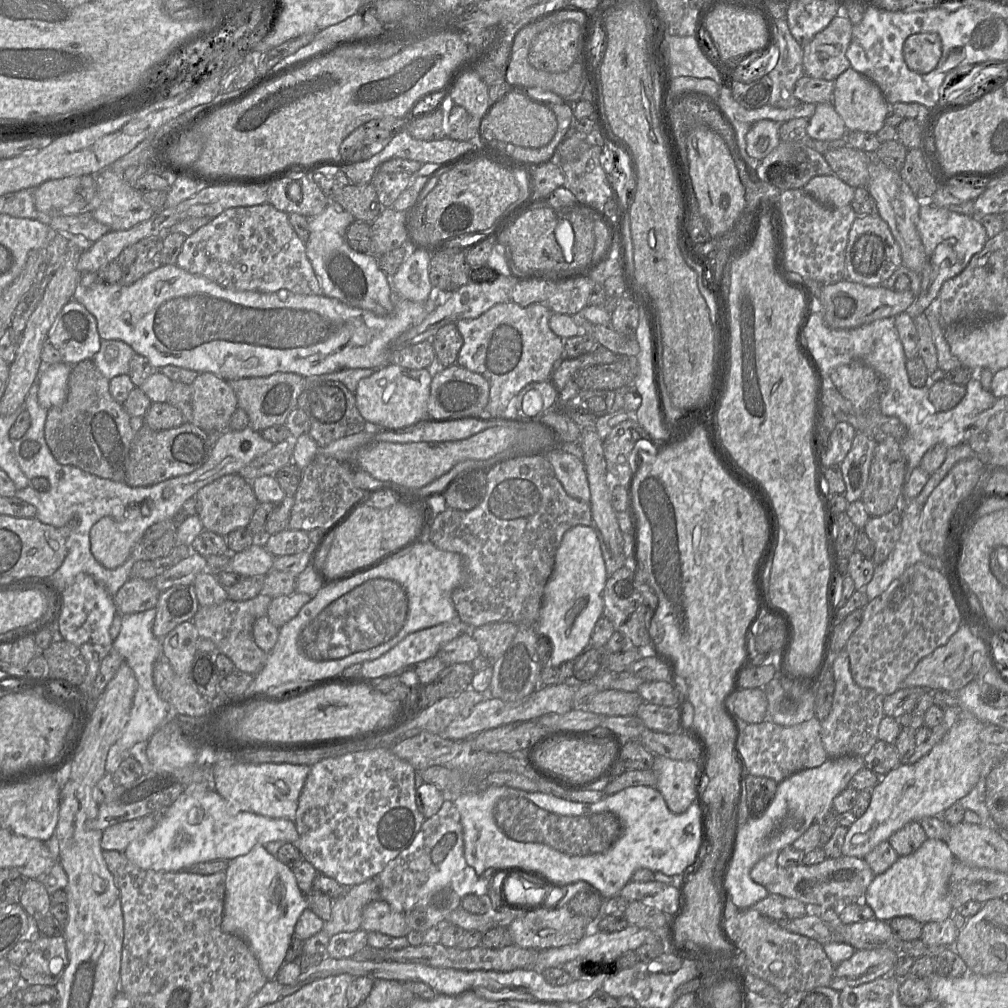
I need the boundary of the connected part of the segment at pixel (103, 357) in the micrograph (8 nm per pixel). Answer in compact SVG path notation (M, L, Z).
M101 340L100 349L92 361L102 375L111 380L118 375L128 374L134 354L132 347L121 340Z

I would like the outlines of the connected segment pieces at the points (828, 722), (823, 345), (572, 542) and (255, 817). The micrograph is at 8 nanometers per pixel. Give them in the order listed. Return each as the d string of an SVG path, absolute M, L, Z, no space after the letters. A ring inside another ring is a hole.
M845 650L836 654L832 665L835 679L833 703L828 717L821 722L822 743L829 758L861 756L869 753L878 739L878 729L883 712L883 695L872 689L858 686L850 671L850 662Z
M820 310L809 319L805 329L807 345L818 362L825 379L838 366L852 361L862 361L877 375L884 375L889 384L887 392L878 400L878 408L886 416L898 418L907 428L907 436L900 441L906 459L906 481L913 469L921 464L928 449L940 443L948 448L967 442L968 429L974 418L994 405L997 398L985 390L975 376L966 385L964 398L952 409L936 412L928 399L932 385L914 387L909 382L906 356L895 326L895 317L882 318L852 329L833 329L824 321Z
M578 525L562 537L555 556L552 574L544 595L535 631L553 644L550 666L559 668L575 658L591 642L597 621L603 616L603 590L607 581L606 567L594 527Z
M190 784L183 793L160 815L157 825L147 834L132 841L123 851L129 861L145 870L177 872L195 863L213 860L232 860L247 854L255 845L272 841L295 843L299 838L293 820L269 818L251 812L233 809L207 784Z

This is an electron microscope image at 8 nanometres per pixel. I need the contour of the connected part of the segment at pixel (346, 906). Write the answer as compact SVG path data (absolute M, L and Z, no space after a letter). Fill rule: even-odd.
M377 877L347 888L332 904L332 914L324 923L329 937L340 932L352 932L361 928L362 911L371 901L380 899Z

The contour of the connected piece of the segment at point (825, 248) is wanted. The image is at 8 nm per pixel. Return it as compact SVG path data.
M801 189L782 191L780 217L785 231L785 261L797 279L830 284L845 279L845 249L852 223L857 218L851 205L832 208L818 202Z

